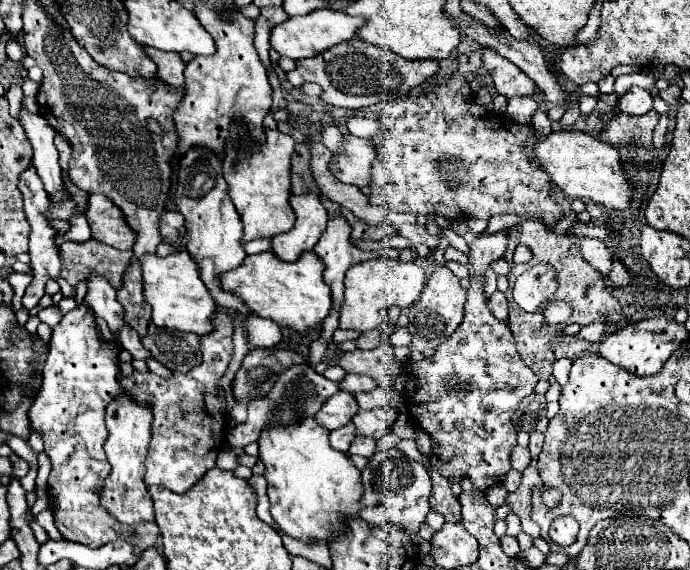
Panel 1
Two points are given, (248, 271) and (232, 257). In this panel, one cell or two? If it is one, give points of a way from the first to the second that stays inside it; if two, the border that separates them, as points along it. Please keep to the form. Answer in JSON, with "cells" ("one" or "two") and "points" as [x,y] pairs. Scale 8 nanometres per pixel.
{"cells":"two","points":[[248,255],[237,269],[227,270],[220,275],[221,288],[225,292],[240,298],[257,316],[274,320],[281,328]]}

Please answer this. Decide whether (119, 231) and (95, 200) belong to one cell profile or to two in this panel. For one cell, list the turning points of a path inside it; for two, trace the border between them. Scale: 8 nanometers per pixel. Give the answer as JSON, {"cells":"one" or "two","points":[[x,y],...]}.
{"cells":"one","points":[[99,218]]}

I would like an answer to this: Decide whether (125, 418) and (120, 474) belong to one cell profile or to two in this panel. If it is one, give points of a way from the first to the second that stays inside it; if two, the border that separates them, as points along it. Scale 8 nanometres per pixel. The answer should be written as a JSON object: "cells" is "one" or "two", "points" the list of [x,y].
{"cells":"one","points":[[128,447]]}

